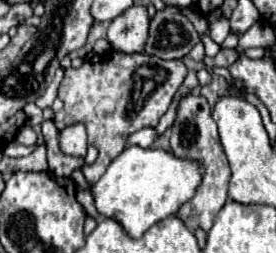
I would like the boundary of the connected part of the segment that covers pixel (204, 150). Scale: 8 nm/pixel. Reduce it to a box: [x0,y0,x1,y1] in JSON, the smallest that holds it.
[171,95,231,231]

